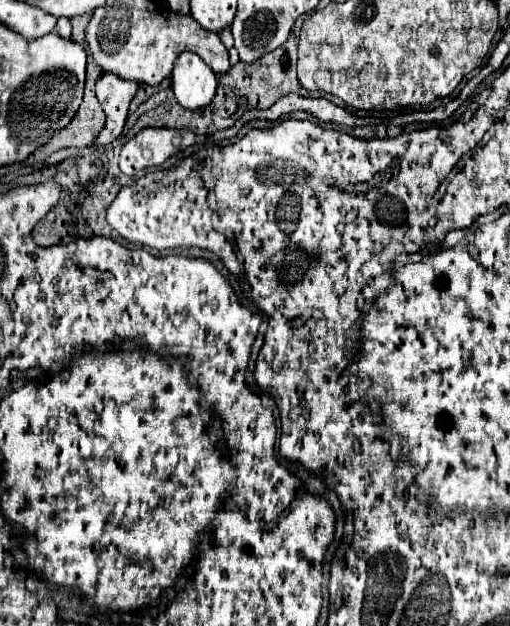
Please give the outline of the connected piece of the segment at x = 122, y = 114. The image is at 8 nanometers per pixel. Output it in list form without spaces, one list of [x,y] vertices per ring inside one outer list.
[[[103,72],[97,80],[97,98],[107,114],[107,122],[103,126],[103,130],[95,136],[93,146],[105,146],[111,144],[115,138],[121,136],[125,120],[127,120],[127,112],[129,112],[129,104],[133,100],[133,96],[139,90],[139,82],[135,80],[123,80],[113,72]]]

